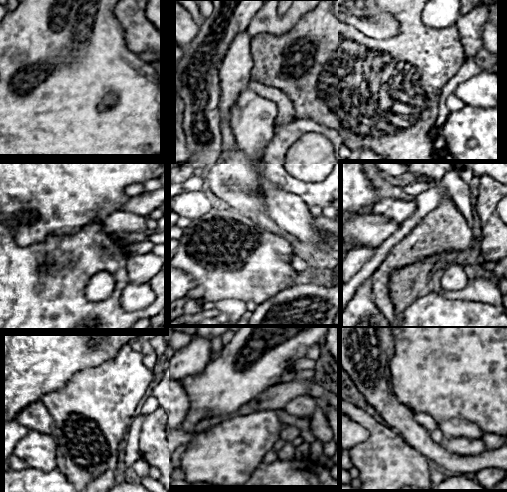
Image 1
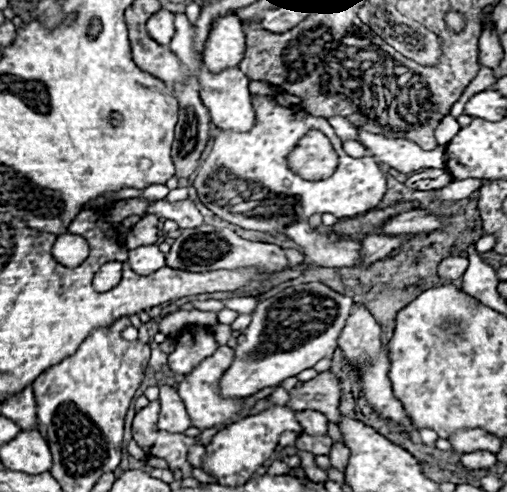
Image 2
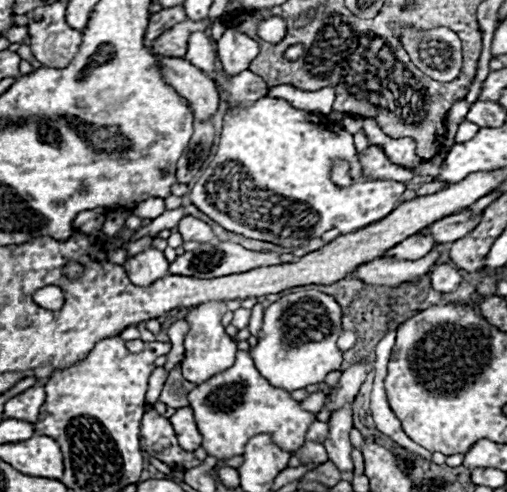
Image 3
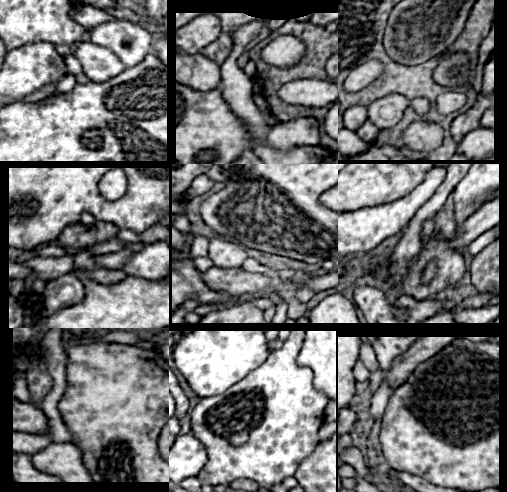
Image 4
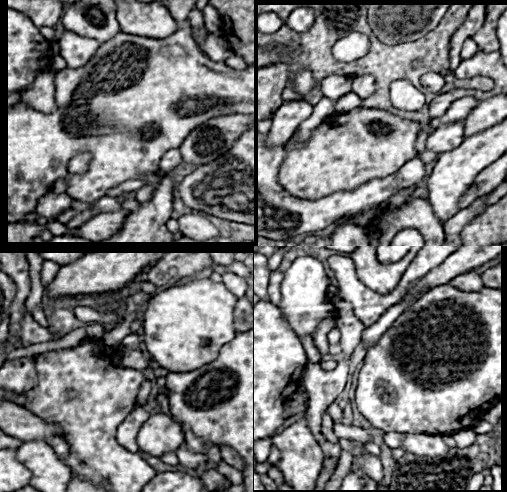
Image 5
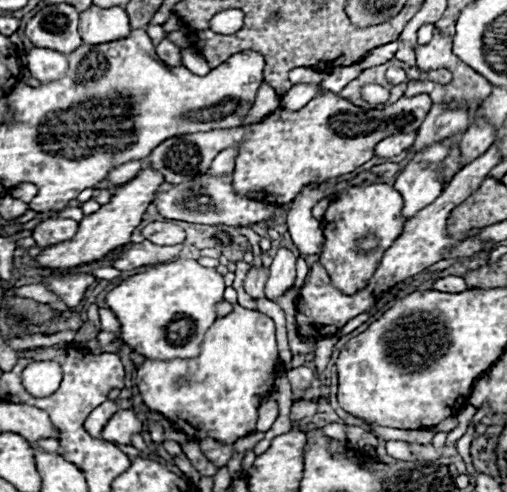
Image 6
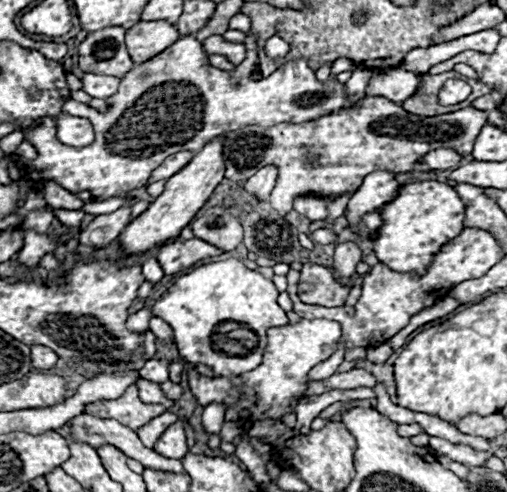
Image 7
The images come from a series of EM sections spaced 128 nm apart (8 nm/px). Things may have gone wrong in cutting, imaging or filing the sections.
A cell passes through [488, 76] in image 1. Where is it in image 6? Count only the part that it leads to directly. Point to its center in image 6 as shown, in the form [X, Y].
[394, 146]

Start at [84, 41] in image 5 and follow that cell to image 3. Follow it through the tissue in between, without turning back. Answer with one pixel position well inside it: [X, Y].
[53, 43]

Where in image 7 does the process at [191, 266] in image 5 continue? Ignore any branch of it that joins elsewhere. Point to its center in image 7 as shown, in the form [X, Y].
[178, 257]

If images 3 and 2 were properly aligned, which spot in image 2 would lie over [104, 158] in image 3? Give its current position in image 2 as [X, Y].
[102, 144]

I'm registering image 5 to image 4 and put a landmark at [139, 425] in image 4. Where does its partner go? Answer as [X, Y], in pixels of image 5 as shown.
[104, 418]

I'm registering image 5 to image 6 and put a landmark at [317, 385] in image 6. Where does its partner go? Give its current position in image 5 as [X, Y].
[337, 383]

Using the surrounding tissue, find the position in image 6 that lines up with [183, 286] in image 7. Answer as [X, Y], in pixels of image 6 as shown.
[129, 279]

